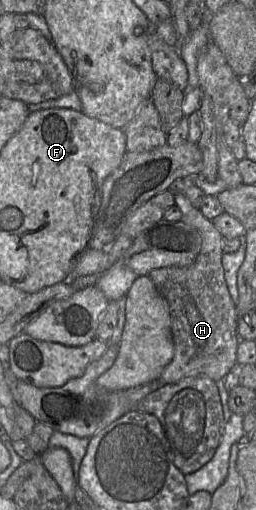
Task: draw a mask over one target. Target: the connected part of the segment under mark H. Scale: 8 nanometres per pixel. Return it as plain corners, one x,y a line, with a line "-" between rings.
173,192
175,205
181,211
181,221
195,228
202,239
201,250
195,261
186,267
163,267
152,270
148,277
169,306
174,355
162,371
161,385
175,384
187,377
206,376
214,382
237,367
236,351
240,338
237,334
237,306
233,302
222,267
223,237
212,221
203,216
182,192

